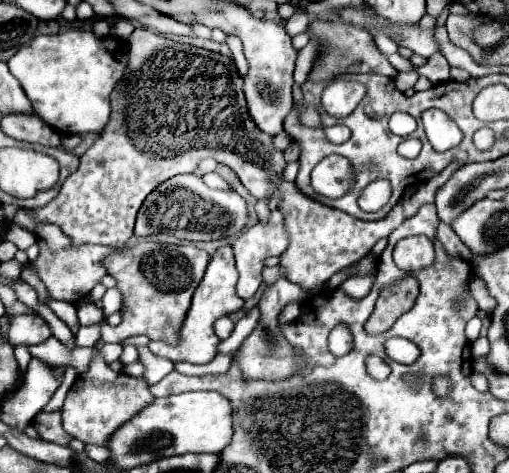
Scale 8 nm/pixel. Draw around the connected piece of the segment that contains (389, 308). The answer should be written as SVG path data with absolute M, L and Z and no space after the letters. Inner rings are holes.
M406 275L400 282L382 289L372 317L366 321L366 333L378 335L388 331L400 315L412 309L418 297L418 281Z

